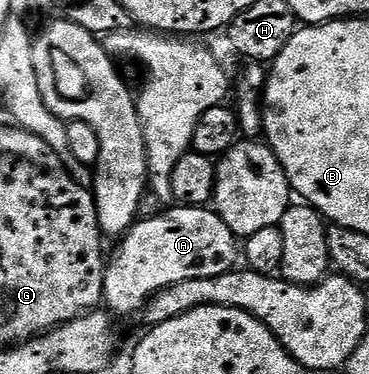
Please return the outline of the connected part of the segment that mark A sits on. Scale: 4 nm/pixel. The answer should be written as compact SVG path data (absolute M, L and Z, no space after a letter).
M181 205L171 206L162 213L151 219L139 218L134 226L121 236L118 247L118 256L109 260L106 268L106 277L102 281L102 293L104 303L115 316L130 315L141 312L146 306L146 300L158 291L171 287L173 283L188 281L189 279L207 279L217 277L229 271L235 270L237 261L240 259L240 239L224 225L224 221L217 211L209 206L205 207L183 207Z

